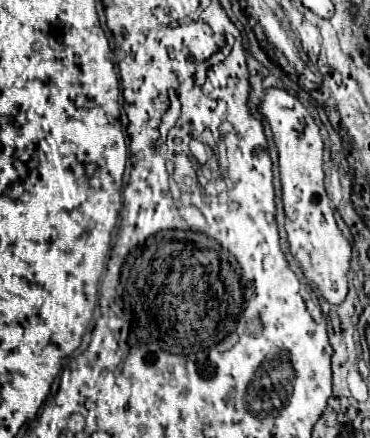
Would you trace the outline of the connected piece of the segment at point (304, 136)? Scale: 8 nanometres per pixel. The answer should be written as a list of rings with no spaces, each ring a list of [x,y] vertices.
[[[270,88],[264,94],[260,112],[268,118],[280,156],[282,202],[286,212],[286,234],[294,260],[300,264],[308,282],[316,284],[330,304],[340,304],[348,292],[350,244],[334,220],[334,208],[324,188],[324,140],[308,110],[286,90]]]

